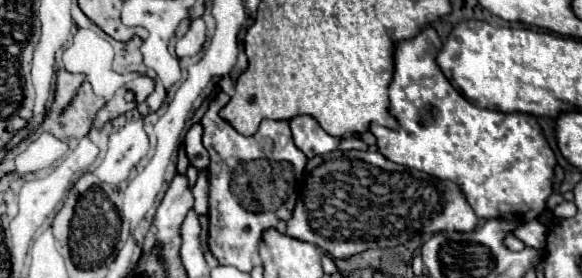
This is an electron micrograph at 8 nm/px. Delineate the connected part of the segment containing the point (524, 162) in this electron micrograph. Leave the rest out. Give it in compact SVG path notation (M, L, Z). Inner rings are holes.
M425 26L415 38L395 44L395 68L393 80L389 84L389 114L399 122L399 130L369 128L369 132L377 138L379 152L395 164L433 174L441 180L451 180L461 188L479 218L499 218L511 224L537 220L541 212L545 212L545 202L553 192L553 168L557 164L555 154L543 138L537 120L531 114L505 114L471 104L449 84L449 80L439 70L435 62L437 48L439 36L431 26ZM413 84L419 90L417 98L407 96L407 88Z

